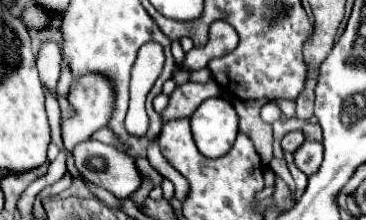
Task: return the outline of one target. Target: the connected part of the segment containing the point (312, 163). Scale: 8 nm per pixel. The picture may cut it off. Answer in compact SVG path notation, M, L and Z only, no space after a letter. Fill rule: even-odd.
M305 141L299 151L295 151L295 165L305 173L313 175L323 161L323 145L315 141Z

